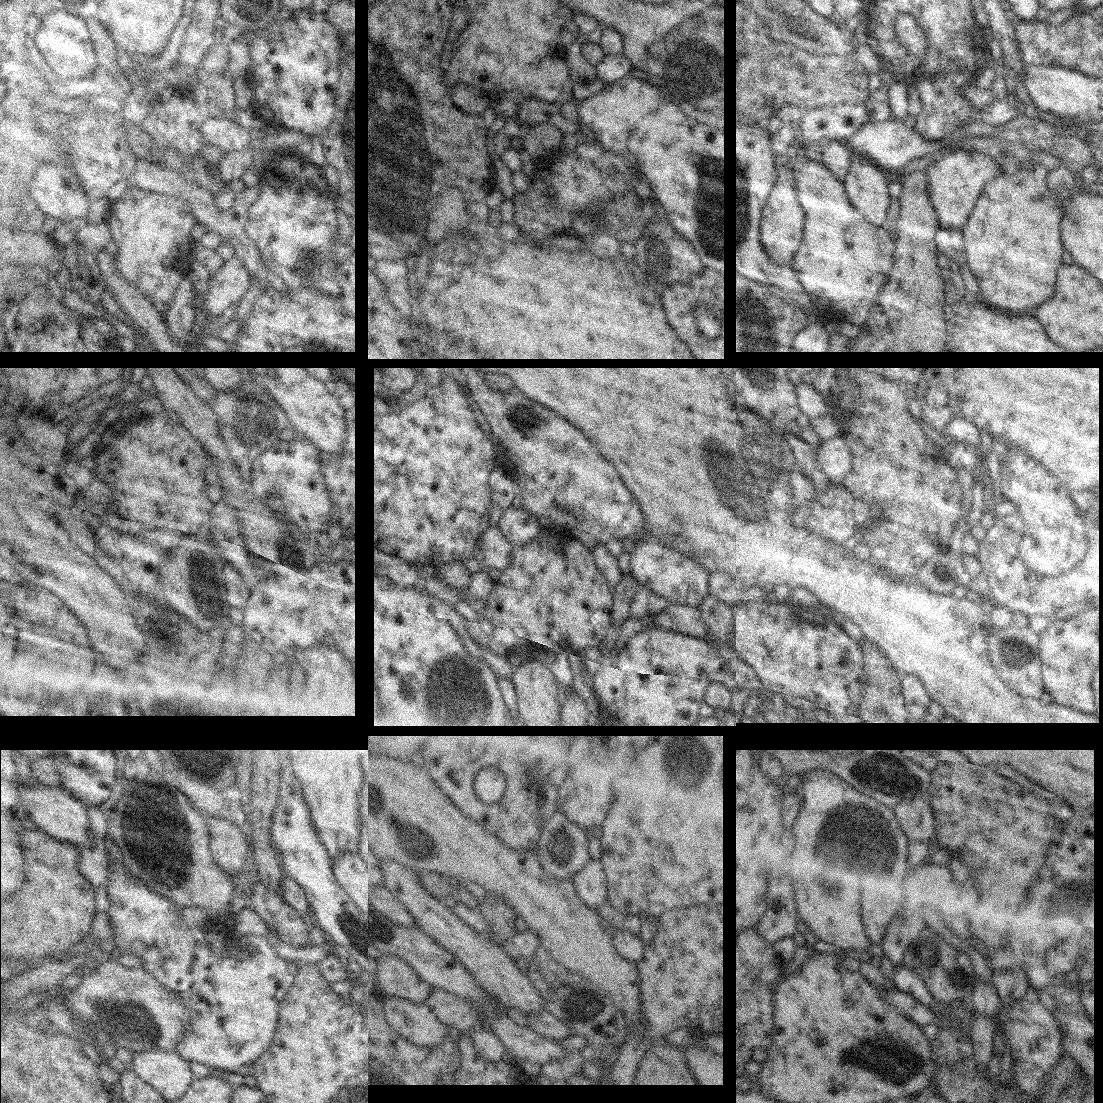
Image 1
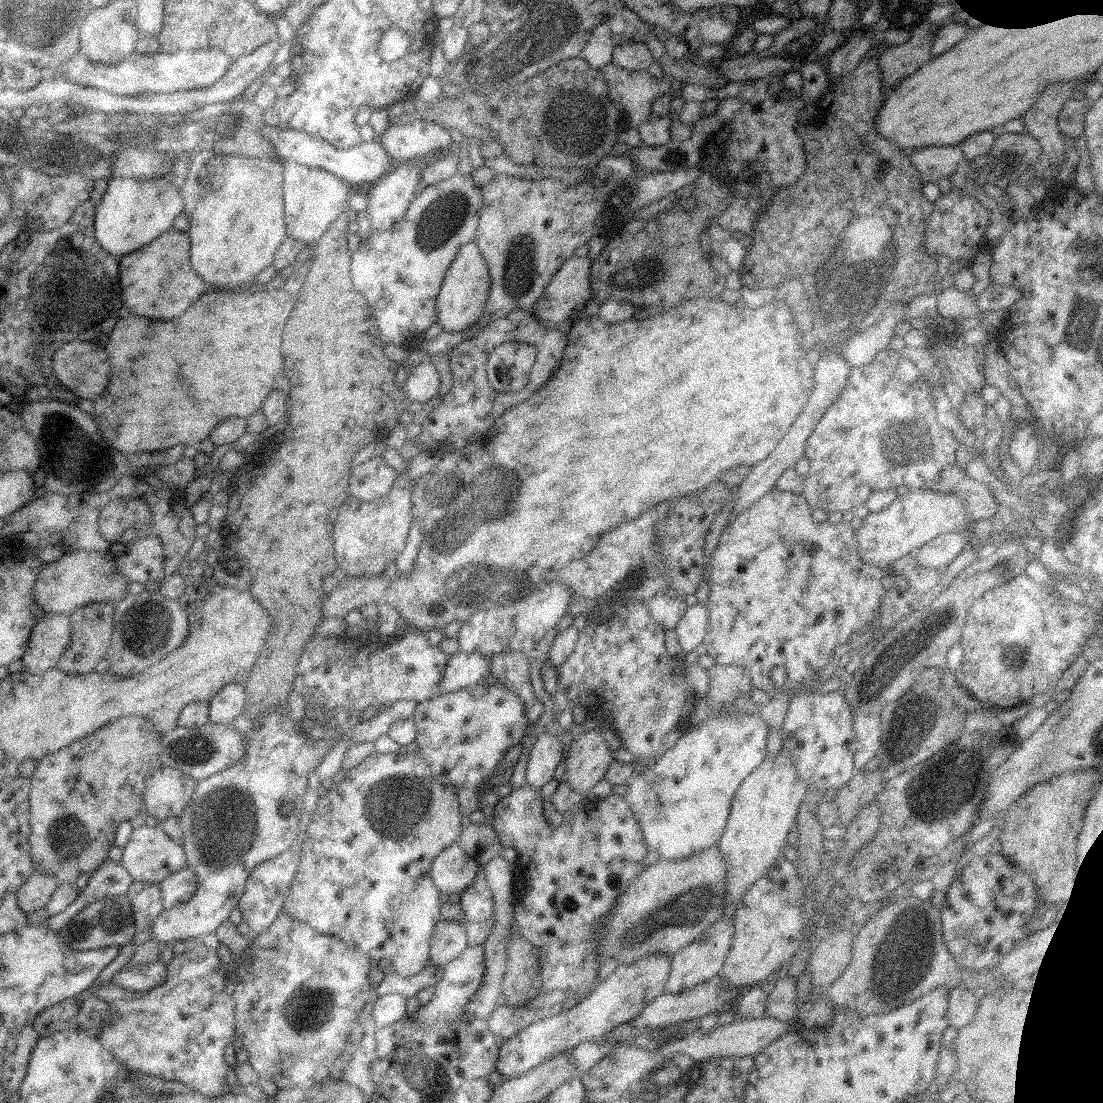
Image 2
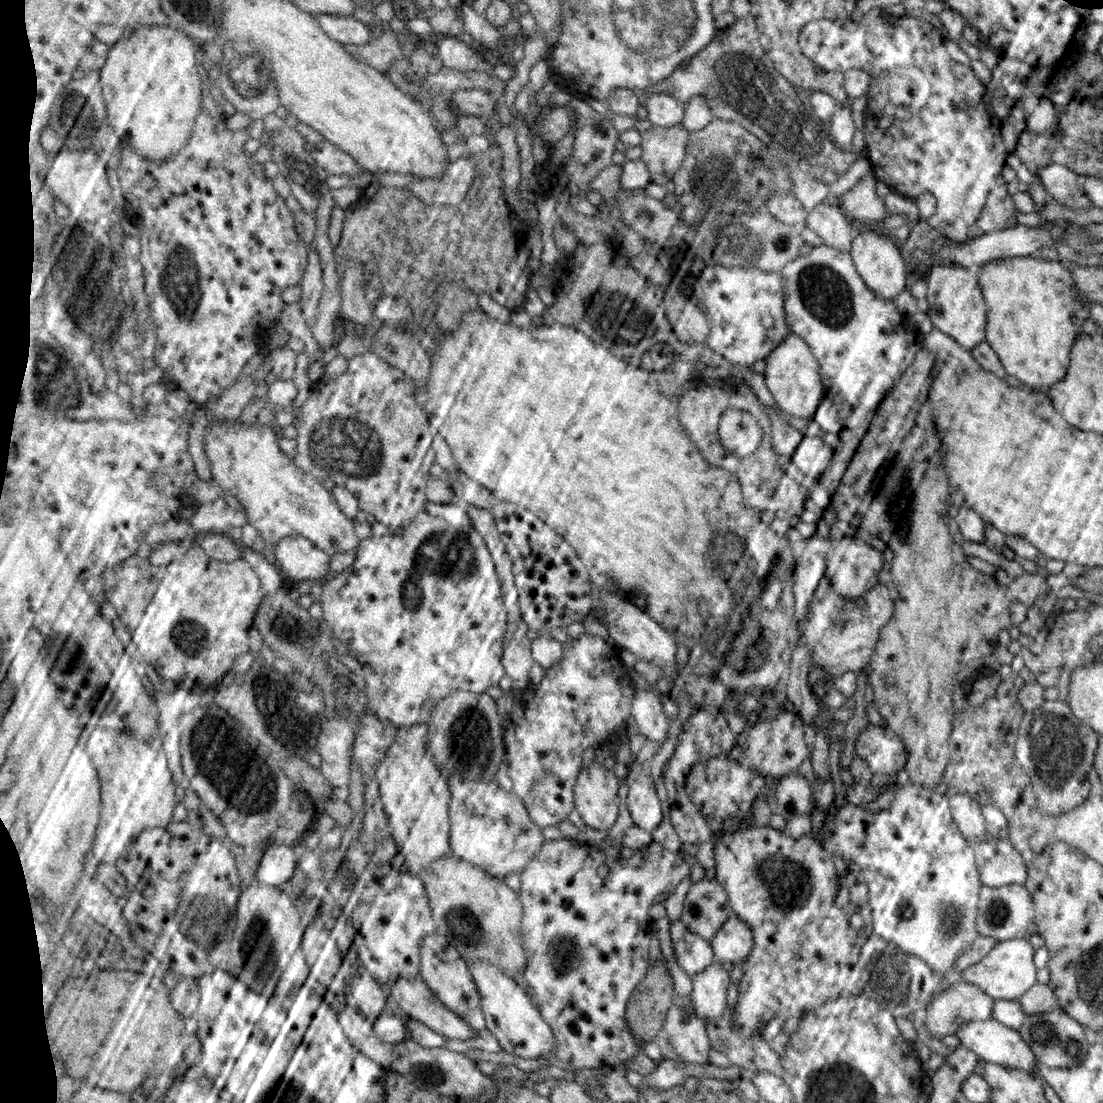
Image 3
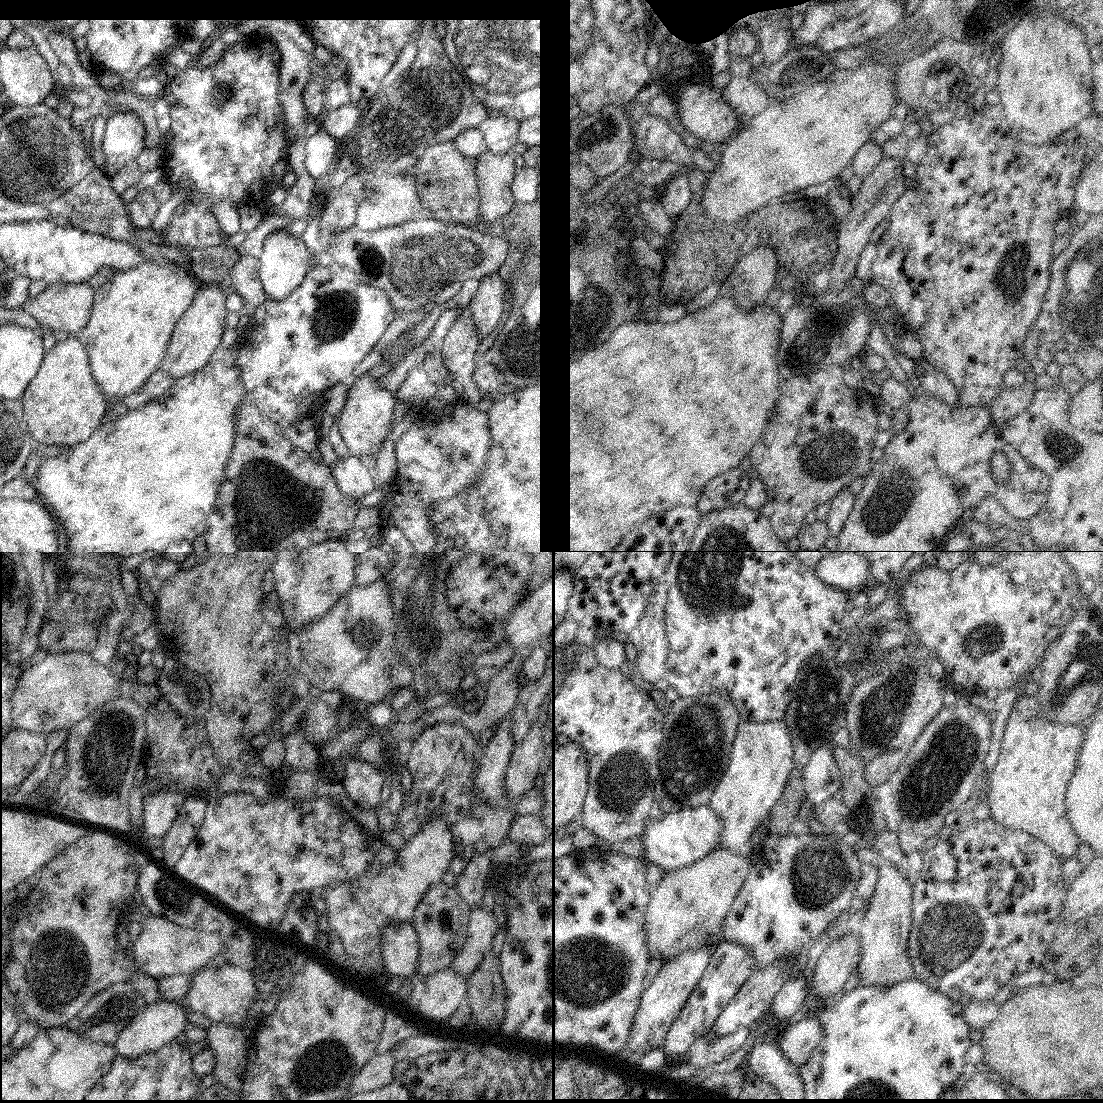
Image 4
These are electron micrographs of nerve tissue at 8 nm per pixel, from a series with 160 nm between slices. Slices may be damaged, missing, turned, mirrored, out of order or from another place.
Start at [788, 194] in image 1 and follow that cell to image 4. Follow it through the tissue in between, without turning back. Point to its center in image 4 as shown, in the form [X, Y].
[365, 423]

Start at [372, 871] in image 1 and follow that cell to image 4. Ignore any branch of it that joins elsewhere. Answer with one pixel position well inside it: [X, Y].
[731, 965]

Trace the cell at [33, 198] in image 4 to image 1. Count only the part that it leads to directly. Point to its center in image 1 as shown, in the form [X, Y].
[1080, 44]

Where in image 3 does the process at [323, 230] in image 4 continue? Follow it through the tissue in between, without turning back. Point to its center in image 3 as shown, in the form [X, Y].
[828, 221]

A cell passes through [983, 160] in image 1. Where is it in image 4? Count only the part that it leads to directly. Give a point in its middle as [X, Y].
[198, 333]

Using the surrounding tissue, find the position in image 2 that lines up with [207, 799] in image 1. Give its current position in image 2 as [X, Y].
[857, 922]

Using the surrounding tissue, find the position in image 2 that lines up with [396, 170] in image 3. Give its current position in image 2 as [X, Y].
[886, 161]

